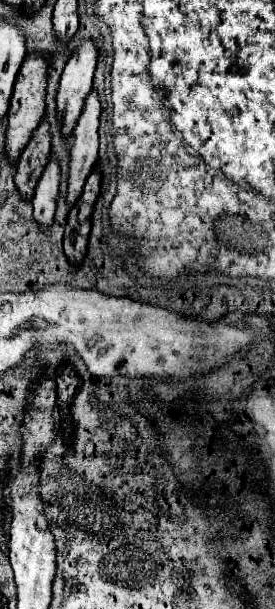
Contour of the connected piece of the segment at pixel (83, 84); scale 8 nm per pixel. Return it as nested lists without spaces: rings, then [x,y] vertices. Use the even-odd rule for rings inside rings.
[[[83,40],[69,58],[57,92],[57,114],[63,138],[69,138],[83,112],[85,98],[91,92],[93,72],[97,64],[97,48],[93,40]]]

